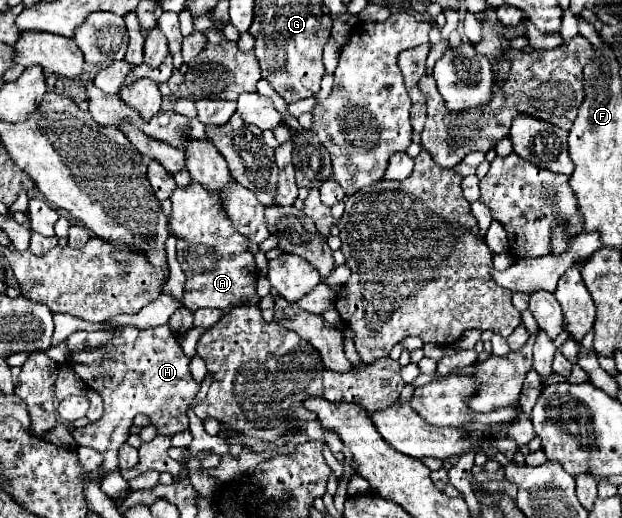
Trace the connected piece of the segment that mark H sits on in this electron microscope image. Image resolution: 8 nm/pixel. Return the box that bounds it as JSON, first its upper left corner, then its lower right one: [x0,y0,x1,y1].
[69,325,199,481]

